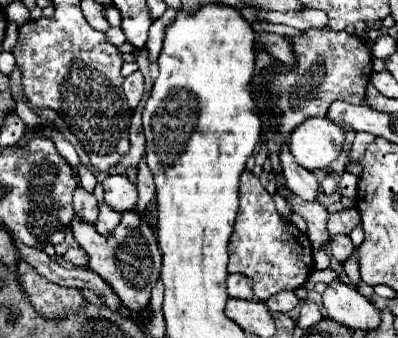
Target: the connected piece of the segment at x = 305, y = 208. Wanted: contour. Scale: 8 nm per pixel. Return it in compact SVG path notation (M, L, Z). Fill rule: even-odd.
M279 188L277 194L281 194L289 202L291 210L299 212L305 218L305 222L307 222L307 236L309 236L313 248L317 248L317 250L325 248L329 244L331 236L327 232L329 212L323 208L323 204L319 204L319 202L305 202L305 200L293 196L293 192L287 190L287 188Z

